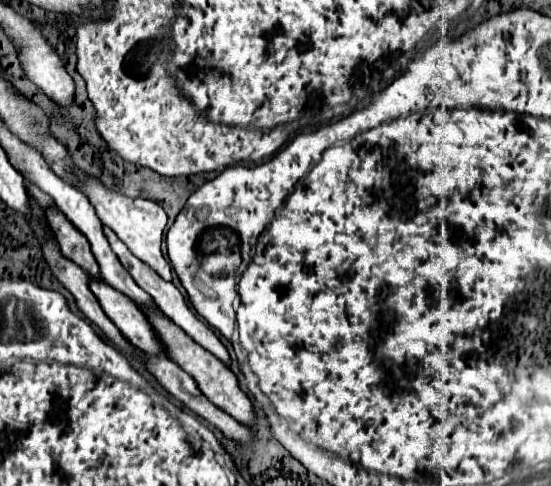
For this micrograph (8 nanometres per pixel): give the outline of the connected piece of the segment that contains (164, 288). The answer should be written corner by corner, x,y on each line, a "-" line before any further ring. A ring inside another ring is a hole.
103,226
103,232
105,232
105,238
109,240
109,244
111,244
111,248
113,248
113,252
117,254
117,258
119,258
119,262
129,270
129,274
133,276
133,280
157,302
157,306
161,308
161,312
165,314
165,316
169,316
179,328
183,328
199,346
203,346
205,350
209,350
213,356
217,356
219,360
223,360
225,364
229,364
231,360
229,360
229,352
227,352
227,348
221,344
221,340
215,336
215,332
203,322
203,320
199,320
197,318
197,314
193,314
193,310
187,306
187,302
185,302
185,298
181,296
181,292
171,284
171,282
165,282
155,270
151,270
149,266
145,266
145,262
141,262
139,258
135,258
131,252
129,252
129,248
117,238
117,234
113,234
113,230
109,228
109,226

